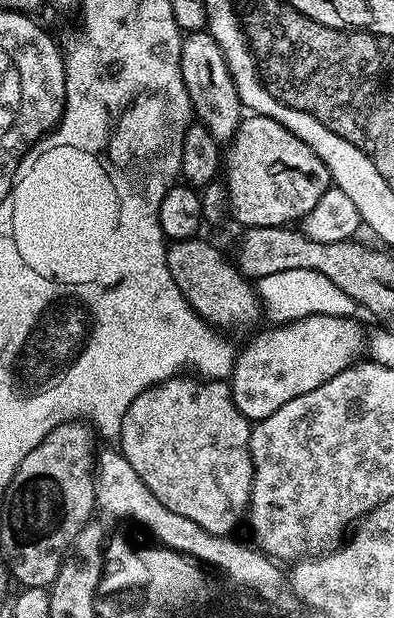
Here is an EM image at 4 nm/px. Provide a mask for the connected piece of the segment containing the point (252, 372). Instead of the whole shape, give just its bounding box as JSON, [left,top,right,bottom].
[228,314,362,423]

